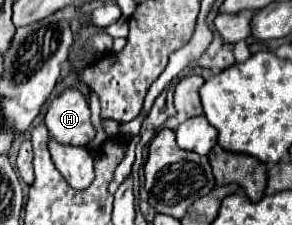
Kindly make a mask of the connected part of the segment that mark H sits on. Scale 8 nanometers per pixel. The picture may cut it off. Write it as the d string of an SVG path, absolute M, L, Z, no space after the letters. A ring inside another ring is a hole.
M66 88L58 98L50 102L44 122L50 130L50 136L58 144L88 148L96 136L88 102L76 88Z

